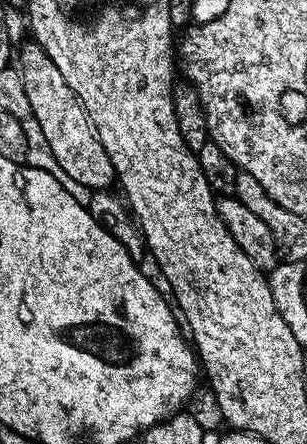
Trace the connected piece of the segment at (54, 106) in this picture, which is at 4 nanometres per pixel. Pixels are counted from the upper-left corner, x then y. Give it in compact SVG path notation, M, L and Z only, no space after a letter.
M27 43L18 50L17 68L21 79L25 79L25 92L29 95L31 116L41 125L41 135L51 153L51 160L63 168L63 177L77 179L85 187L94 190L110 190L115 181L115 168L105 147L95 136L95 126L87 117L83 104L65 83L61 71L45 51L34 43Z

